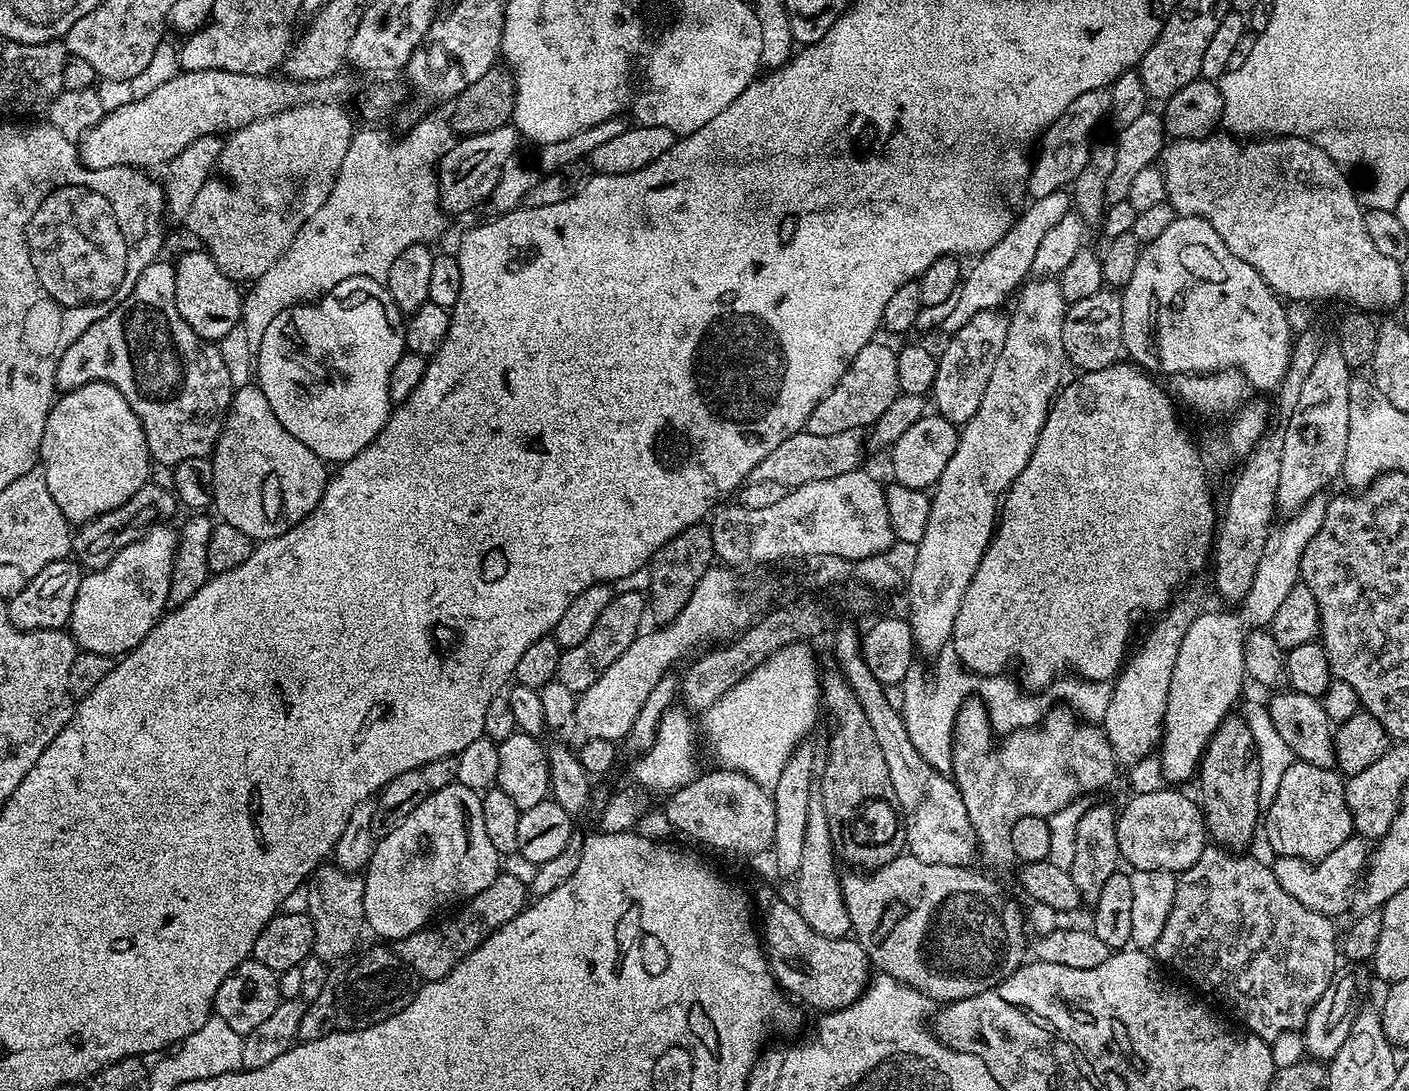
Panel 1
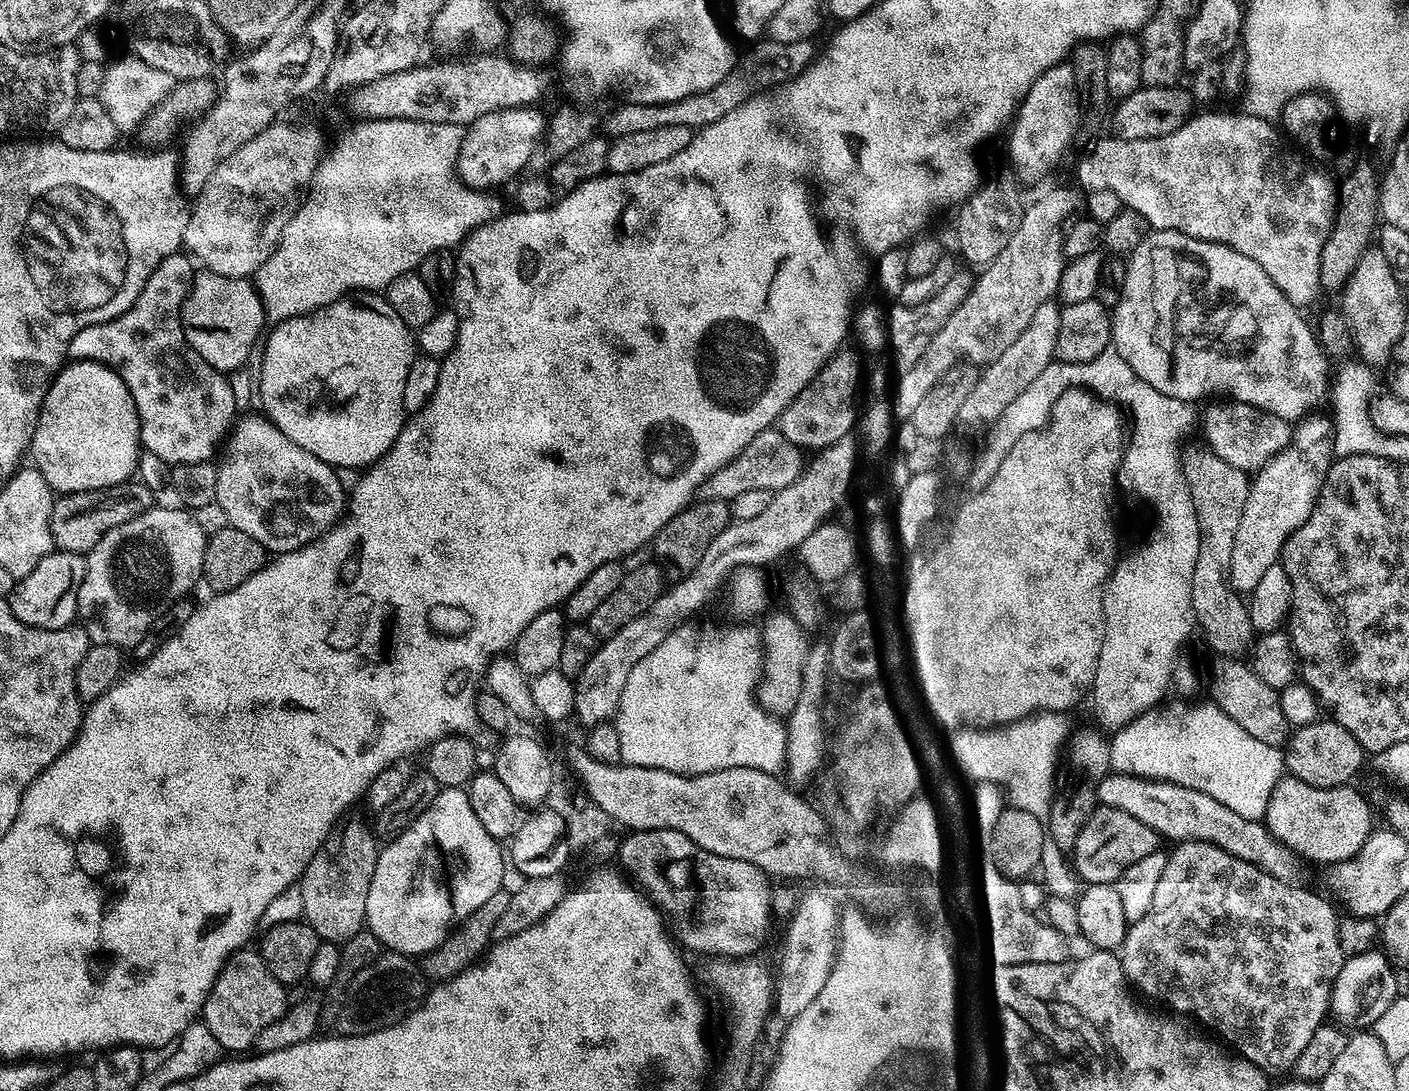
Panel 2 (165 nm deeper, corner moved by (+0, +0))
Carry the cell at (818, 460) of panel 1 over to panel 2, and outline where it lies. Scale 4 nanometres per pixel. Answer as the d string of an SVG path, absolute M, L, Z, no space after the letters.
M779 431L759 432L732 460L726 461L720 468L715 468L701 481L698 487L699 499L731 502L746 490L766 490L773 494L780 492L800 477L800 456L801 451L784 440Z

